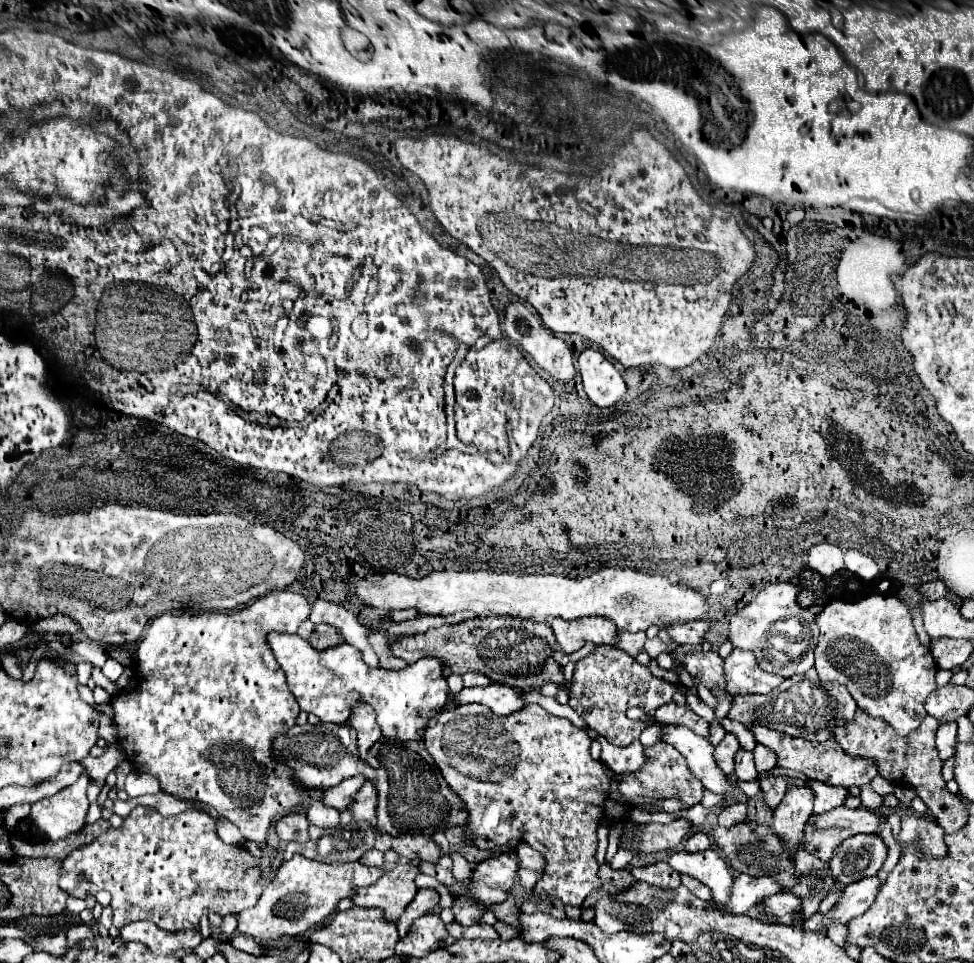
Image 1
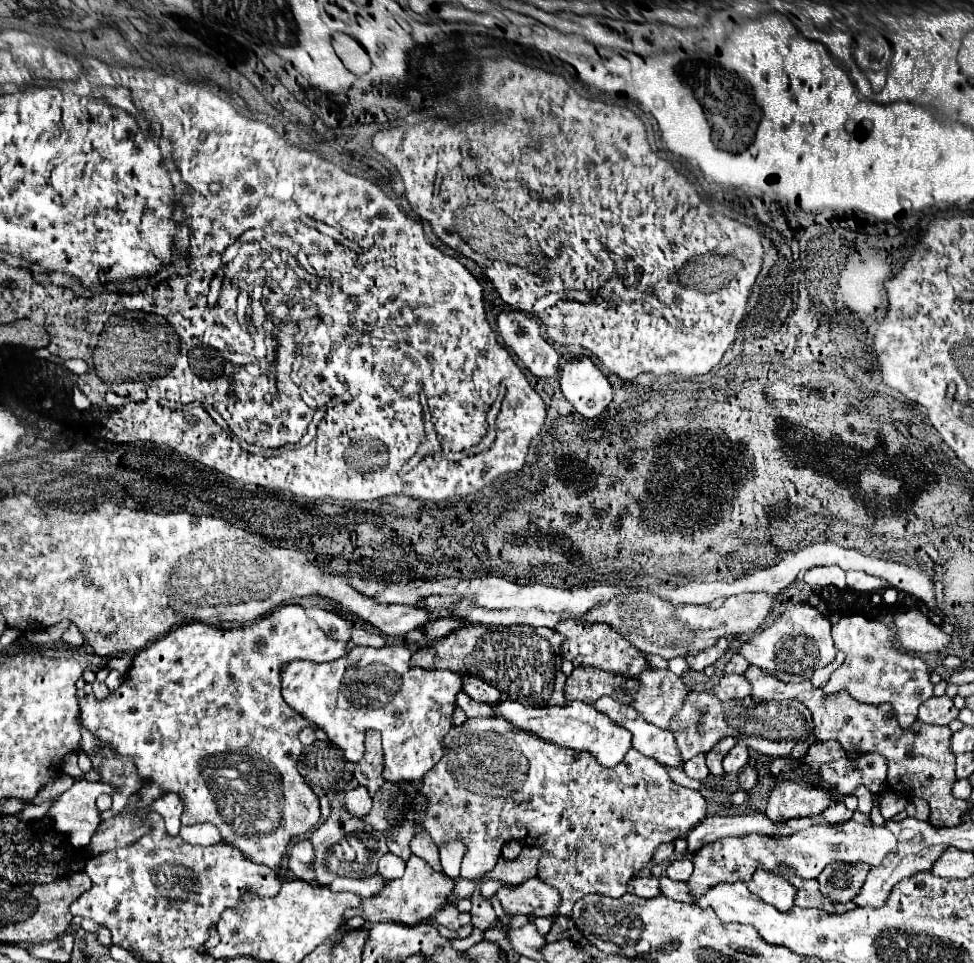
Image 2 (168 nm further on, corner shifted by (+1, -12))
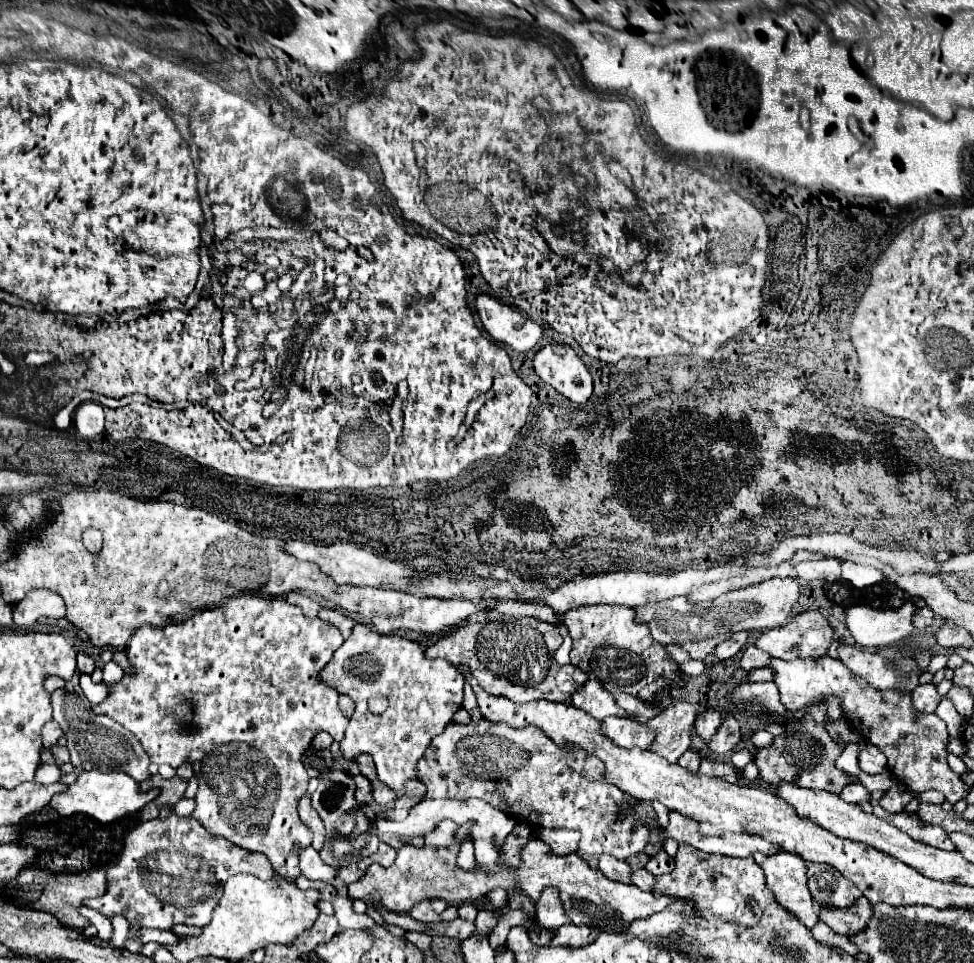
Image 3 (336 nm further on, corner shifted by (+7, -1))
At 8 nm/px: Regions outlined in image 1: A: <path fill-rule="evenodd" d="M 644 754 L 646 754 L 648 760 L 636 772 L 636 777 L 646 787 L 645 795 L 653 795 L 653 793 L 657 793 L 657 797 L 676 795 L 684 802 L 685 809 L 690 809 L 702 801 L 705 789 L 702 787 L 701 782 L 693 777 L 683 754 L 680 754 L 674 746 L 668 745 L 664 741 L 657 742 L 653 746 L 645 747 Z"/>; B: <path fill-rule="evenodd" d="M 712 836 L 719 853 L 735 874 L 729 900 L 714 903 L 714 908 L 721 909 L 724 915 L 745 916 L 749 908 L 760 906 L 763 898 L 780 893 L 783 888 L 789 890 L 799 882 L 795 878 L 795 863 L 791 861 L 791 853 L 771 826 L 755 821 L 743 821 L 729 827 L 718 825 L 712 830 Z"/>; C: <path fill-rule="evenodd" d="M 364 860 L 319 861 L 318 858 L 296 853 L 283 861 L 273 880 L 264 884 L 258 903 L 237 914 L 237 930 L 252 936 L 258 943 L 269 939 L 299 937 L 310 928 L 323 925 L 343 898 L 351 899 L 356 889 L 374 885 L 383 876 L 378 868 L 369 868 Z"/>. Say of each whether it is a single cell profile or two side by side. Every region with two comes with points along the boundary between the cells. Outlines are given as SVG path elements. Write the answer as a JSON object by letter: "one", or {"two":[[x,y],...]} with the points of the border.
{"A":"one","B":{"two":[[735,874],[747,873],[753,877],[768,875],[783,887]]},"C":"one"}

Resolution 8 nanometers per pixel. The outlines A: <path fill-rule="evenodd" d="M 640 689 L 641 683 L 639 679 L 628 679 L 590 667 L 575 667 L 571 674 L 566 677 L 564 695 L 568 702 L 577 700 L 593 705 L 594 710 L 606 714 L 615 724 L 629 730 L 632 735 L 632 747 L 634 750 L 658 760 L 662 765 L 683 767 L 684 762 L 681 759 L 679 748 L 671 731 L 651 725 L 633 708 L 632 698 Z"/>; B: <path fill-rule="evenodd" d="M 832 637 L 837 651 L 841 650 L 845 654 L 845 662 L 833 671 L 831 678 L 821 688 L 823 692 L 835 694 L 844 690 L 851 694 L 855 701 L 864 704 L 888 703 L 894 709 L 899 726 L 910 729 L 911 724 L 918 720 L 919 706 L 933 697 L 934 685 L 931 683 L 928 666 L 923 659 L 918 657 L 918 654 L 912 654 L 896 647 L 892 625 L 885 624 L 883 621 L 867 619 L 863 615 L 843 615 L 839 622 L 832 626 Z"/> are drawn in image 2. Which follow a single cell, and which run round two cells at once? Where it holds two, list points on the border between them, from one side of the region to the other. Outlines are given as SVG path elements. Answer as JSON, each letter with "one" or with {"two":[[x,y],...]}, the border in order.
{"A":{"two":[[591,704],[599,697],[606,695],[624,704],[631,705]]},"B":"one"}

